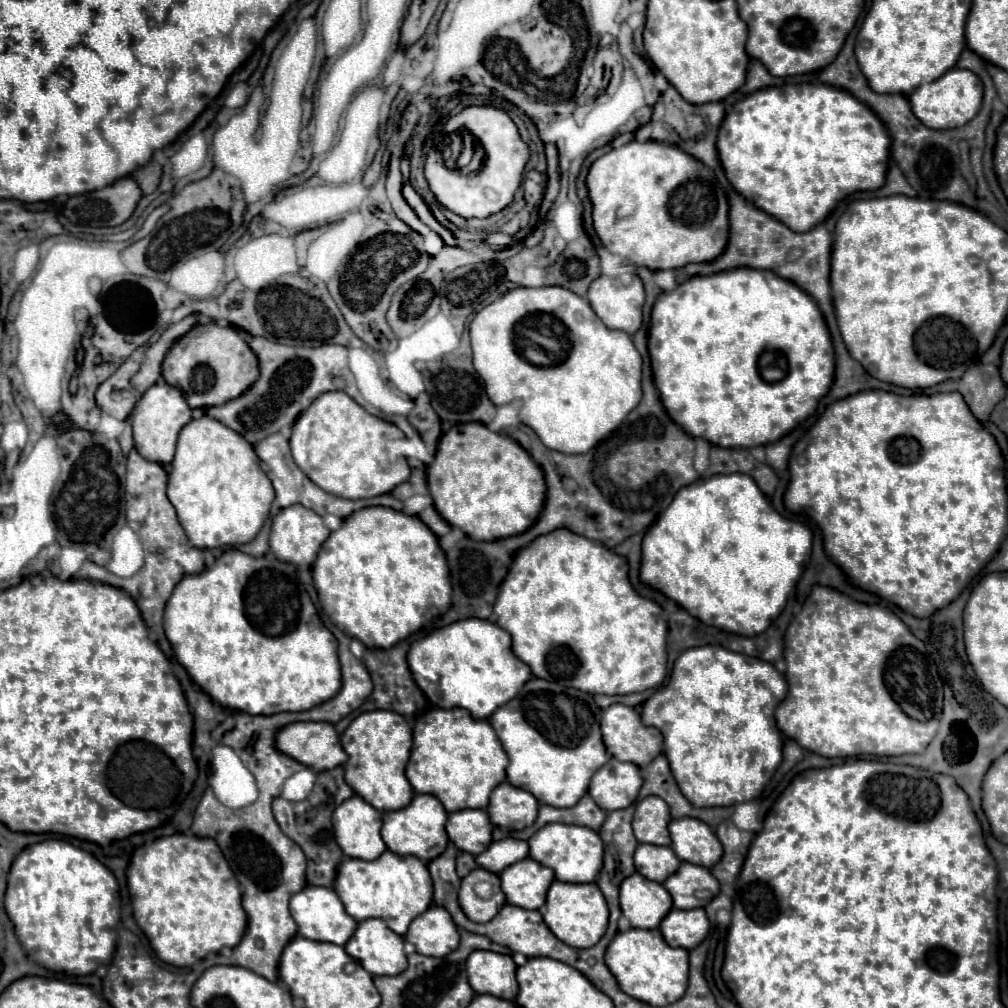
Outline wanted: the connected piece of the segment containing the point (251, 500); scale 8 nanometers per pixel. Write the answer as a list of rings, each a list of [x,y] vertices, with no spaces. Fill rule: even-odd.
[[[202,416],[200,420],[188,422],[180,430],[168,480],[168,498],[176,508],[178,520],[188,536],[188,544],[194,548],[220,548],[228,544],[248,544],[256,538],[270,514],[274,488],[268,476],[264,476],[252,444],[248,444],[238,432],[232,432],[232,428],[220,424],[218,420]]]

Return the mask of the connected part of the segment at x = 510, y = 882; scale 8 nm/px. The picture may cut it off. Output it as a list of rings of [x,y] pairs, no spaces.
[[[524,858],[500,872],[506,900],[526,910],[538,910],[546,902],[546,892],[554,882],[554,872],[548,866]]]

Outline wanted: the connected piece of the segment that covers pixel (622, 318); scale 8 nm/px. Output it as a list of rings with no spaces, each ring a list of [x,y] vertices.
[[[608,276],[596,278],[588,290],[588,302],[610,330],[634,334],[642,326],[644,286],[638,276],[630,284]]]

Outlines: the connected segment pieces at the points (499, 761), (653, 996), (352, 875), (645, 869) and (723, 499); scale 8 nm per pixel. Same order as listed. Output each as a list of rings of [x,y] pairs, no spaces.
[[[432,708],[424,712],[414,724],[414,748],[406,766],[406,778],[416,792],[436,796],[446,806],[446,812],[458,812],[464,808],[486,808],[492,788],[506,780],[506,766],[508,756],[490,722],[474,718],[468,710]]]
[[[630,928],[618,932],[606,950],[606,964],[628,996],[650,1006],[672,1004],[688,988],[688,950],[668,946],[660,930]]]
[[[390,850],[372,862],[344,858],[334,890],[354,920],[380,918],[400,936],[404,936],[408,924],[432,904],[432,878],[426,862],[416,856],[400,856]]]
[[[638,844],[634,854],[636,870],[654,882],[664,882],[680,866],[678,856],[668,846]]]
[[[716,474],[704,480],[698,480],[690,486],[684,486],[672,500],[672,504],[664,510],[664,514],[658,518],[656,524],[652,524],[644,536],[642,542],[642,568],[640,568],[640,580],[658,588],[662,594],[666,594],[668,598],[676,600],[682,608],[686,608],[692,616],[696,616],[698,620],[702,620],[708,626],[716,626],[734,634],[742,634],[742,636],[756,636],[760,632],[764,632],[784,610],[786,600],[790,590],[796,586],[798,578],[812,552],[812,530],[800,522],[788,520],[784,516],[780,516],[772,504],[766,500],[766,496],[760,492],[760,488],[756,486],[756,482],[746,476],[746,474]]]

